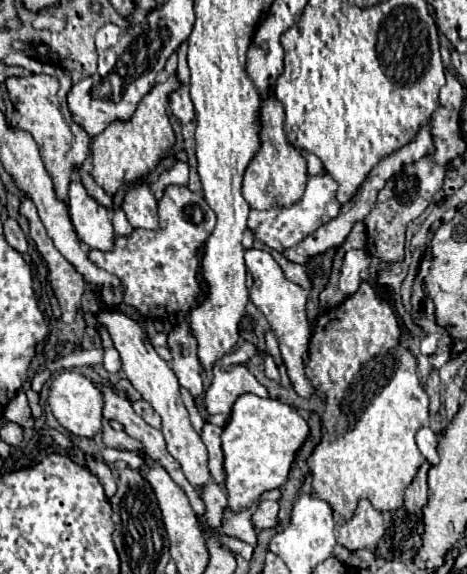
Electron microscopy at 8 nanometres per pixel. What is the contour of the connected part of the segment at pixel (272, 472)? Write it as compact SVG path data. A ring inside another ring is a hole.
M255 394L239 396L221 436L229 508L233 512L239 512L243 508L249 508L263 492L281 488L287 482L287 474L297 450L305 444L307 438L309 426L293 406L283 404L275 398L259 398Z

